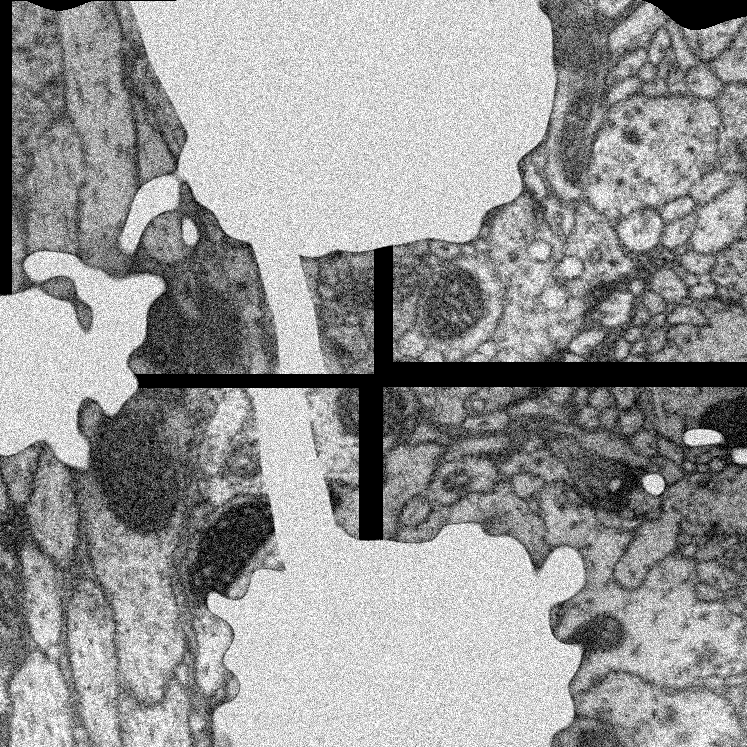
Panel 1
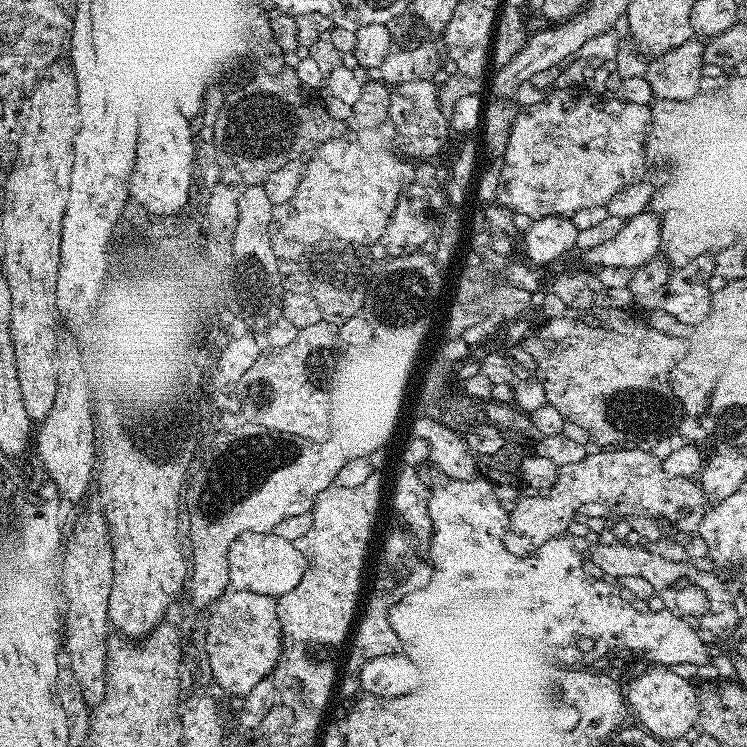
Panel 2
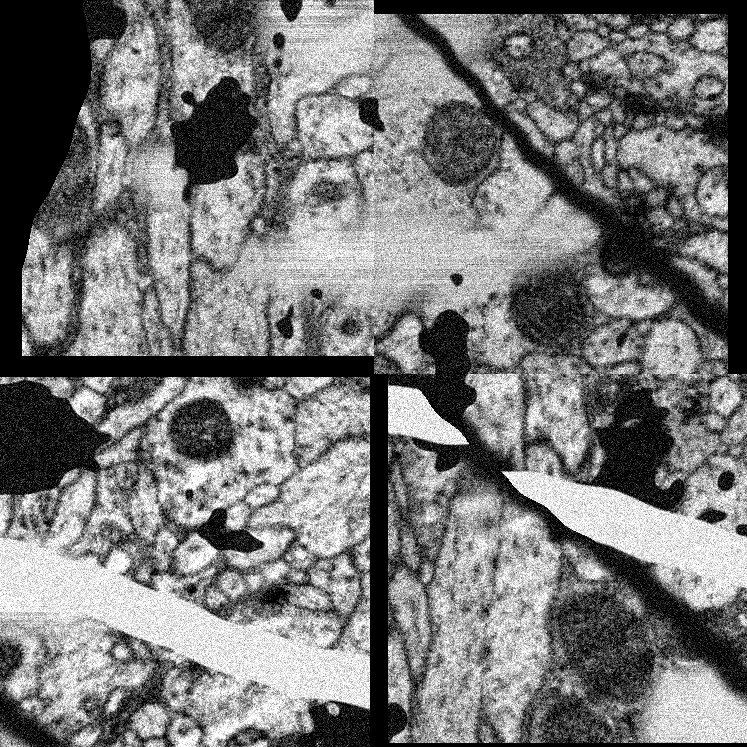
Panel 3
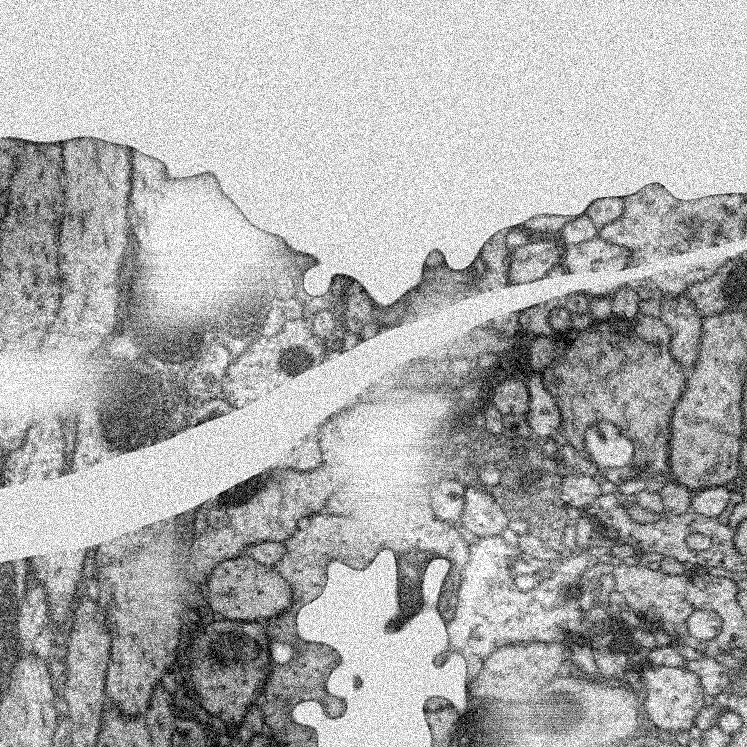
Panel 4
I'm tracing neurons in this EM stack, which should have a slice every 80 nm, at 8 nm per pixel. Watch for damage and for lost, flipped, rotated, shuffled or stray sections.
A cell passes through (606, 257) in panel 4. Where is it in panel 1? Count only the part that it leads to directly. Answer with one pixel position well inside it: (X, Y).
(718, 223)

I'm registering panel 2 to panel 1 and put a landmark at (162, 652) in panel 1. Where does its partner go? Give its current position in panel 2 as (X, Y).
(156, 572)

